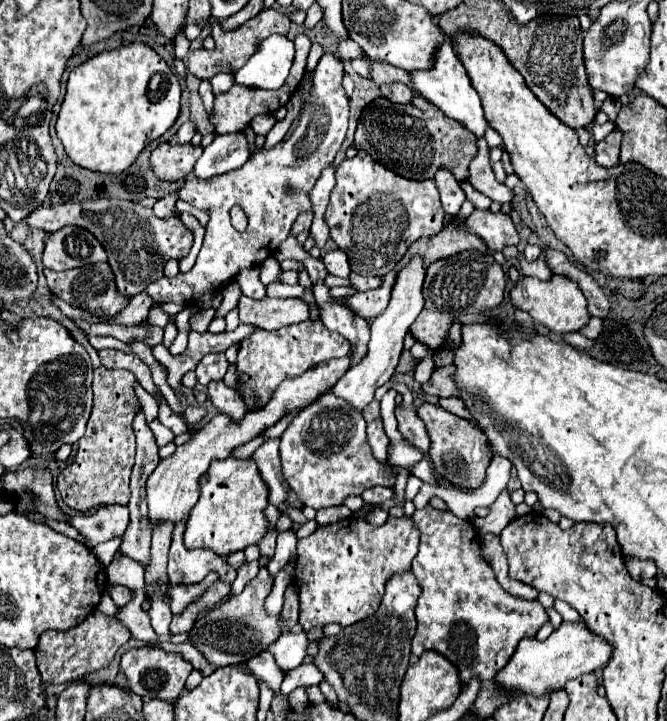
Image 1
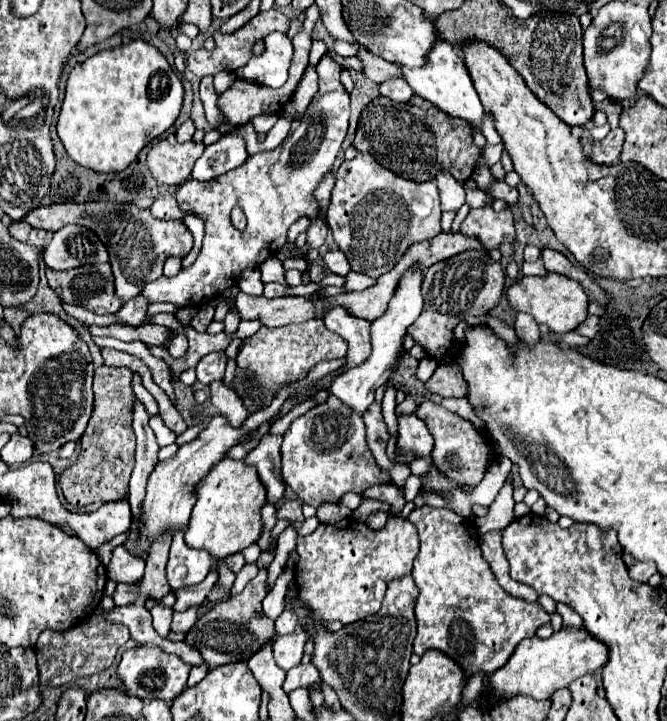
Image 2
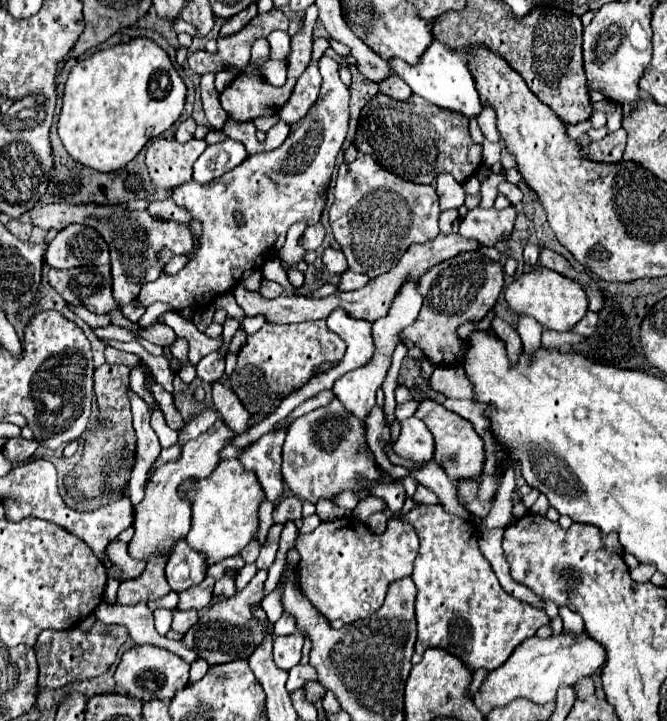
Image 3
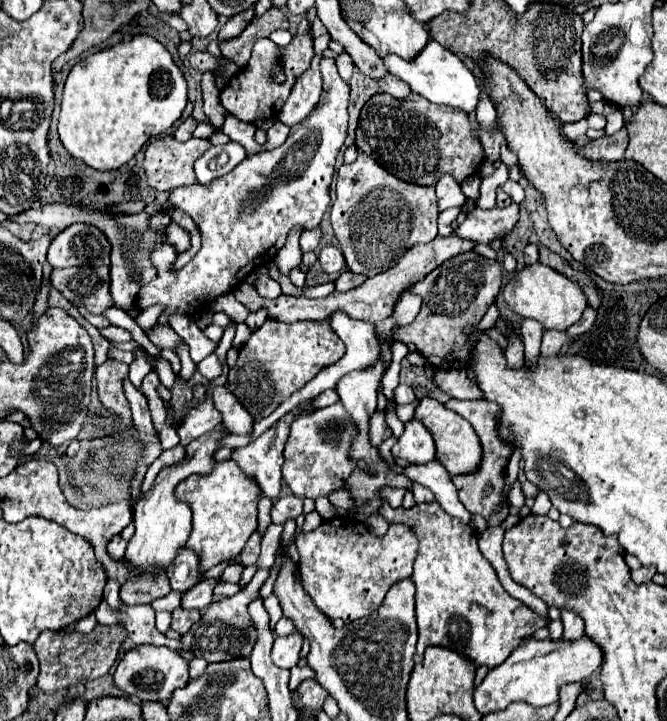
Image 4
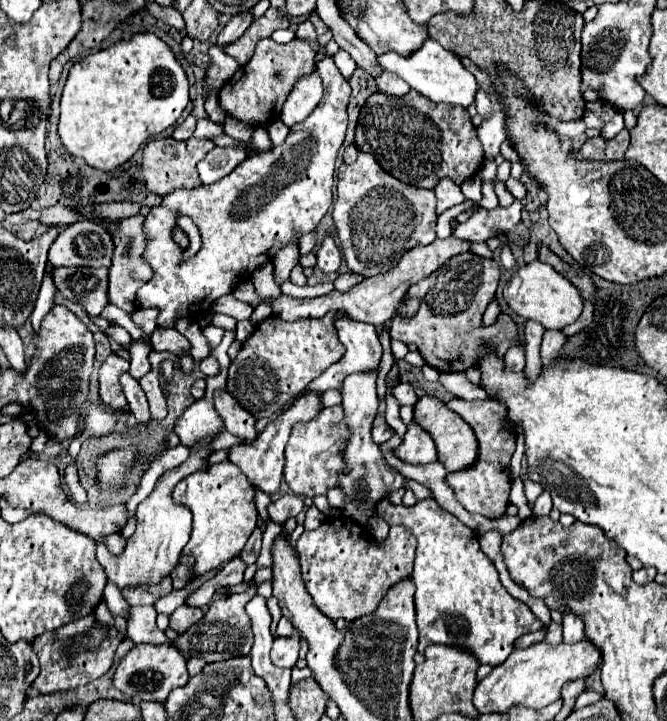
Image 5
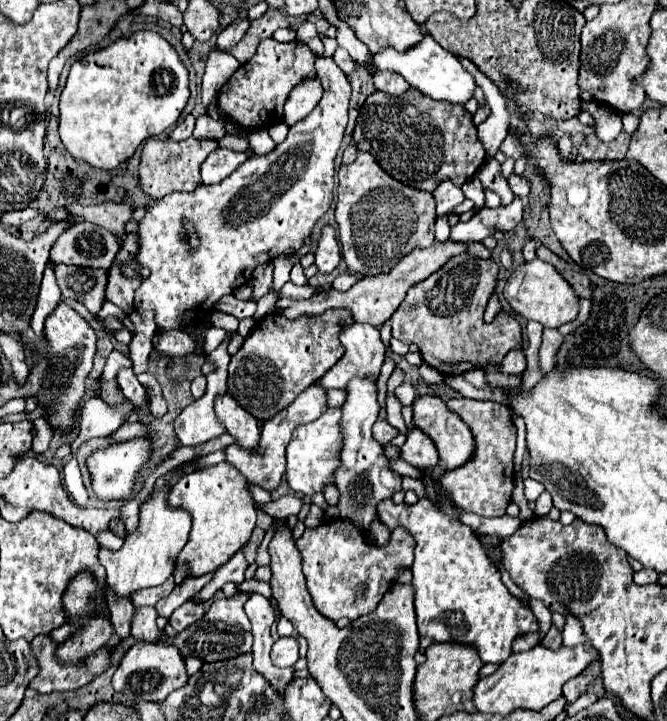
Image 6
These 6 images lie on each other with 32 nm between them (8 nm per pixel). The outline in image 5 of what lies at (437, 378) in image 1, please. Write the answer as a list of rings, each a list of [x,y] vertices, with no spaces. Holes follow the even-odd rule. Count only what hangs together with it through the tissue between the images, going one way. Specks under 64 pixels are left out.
[[[440,372],[438,382],[456,398],[466,398],[466,400],[488,398],[488,394],[480,390],[480,386],[474,386],[472,382],[468,382],[464,372]]]

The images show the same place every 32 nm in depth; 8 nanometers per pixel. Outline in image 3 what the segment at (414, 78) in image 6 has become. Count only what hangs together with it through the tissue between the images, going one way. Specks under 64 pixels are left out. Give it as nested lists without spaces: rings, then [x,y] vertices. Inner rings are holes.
[[[434,40],[432,46],[424,52],[424,56],[422,56],[418,66],[408,66],[402,60],[390,60],[390,66],[394,68],[394,72],[404,82],[408,82],[408,86],[412,88],[414,94],[426,98],[428,102],[432,102],[432,104],[436,104],[440,108],[446,108],[446,110],[456,112],[456,114],[462,114],[466,118],[472,118],[472,116],[478,118],[478,114],[482,112],[480,96],[476,92],[474,78],[468,72],[466,60],[460,58],[460,54],[454,52],[452,48],[448,48],[446,44]]]

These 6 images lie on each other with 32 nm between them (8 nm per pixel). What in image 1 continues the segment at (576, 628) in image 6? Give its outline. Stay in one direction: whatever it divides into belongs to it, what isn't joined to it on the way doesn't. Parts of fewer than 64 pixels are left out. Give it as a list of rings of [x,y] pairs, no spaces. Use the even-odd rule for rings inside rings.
[[[556,600],[556,602],[554,602],[554,608],[560,612],[560,616],[562,616],[566,622],[576,622],[576,620],[580,620],[580,614],[578,614],[570,604],[562,604],[560,600]]]

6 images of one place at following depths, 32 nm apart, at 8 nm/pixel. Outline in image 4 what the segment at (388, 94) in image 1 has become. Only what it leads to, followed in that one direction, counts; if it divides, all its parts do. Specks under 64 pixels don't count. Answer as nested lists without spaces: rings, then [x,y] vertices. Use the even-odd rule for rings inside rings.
[[[386,74],[382,80],[378,80],[378,84],[380,84],[382,92],[386,92],[398,100],[404,100],[410,94],[410,86],[394,74]]]

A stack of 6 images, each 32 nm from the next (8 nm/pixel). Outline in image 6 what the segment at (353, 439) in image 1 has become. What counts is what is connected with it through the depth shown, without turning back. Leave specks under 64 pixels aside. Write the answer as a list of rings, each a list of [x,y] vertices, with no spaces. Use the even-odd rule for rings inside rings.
[[[328,408],[316,422],[300,424],[292,432],[292,440],[286,448],[286,480],[294,492],[304,496],[312,496],[322,492],[326,484],[334,484],[334,472],[340,468],[340,448],[342,448],[342,432],[340,432],[340,408]]]

